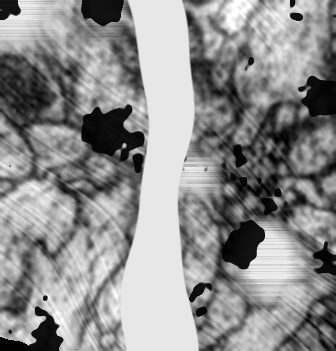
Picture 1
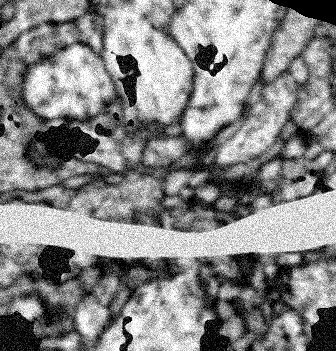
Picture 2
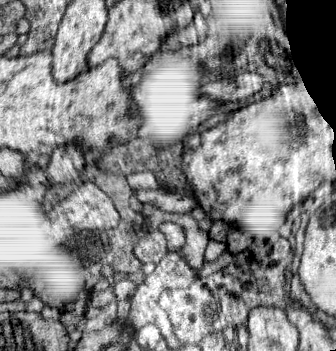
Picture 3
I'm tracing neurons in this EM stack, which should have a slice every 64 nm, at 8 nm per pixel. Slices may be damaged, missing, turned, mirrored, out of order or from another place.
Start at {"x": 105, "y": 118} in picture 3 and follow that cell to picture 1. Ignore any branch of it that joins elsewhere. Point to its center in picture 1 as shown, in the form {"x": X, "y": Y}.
{"x": 36, "y": 209}

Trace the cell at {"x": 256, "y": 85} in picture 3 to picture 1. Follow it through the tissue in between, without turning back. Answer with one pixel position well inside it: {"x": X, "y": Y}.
{"x": 235, "y": 13}

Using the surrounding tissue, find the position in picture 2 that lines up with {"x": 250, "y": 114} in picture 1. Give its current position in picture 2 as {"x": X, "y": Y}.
{"x": 180, "y": 281}

